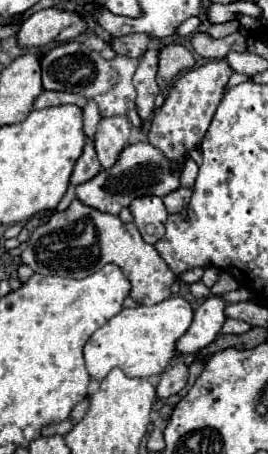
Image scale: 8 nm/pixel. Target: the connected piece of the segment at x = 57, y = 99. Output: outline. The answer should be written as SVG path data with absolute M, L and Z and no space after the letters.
M43 92L37 100L35 100L35 110L43 110L49 106L61 106L61 104L75 104L79 108L83 108L87 104L87 98L81 94L71 94L71 92Z

